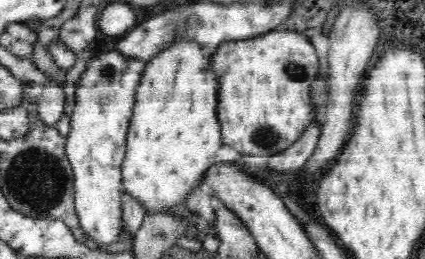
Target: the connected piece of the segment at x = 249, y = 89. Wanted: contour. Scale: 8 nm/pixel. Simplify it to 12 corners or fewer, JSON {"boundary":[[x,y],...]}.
{"boundary":[[271,30],[213,54],[223,141],[282,154],[320,118],[311,40]]}

